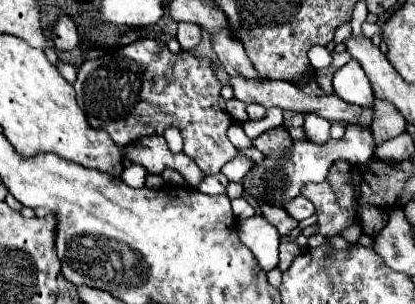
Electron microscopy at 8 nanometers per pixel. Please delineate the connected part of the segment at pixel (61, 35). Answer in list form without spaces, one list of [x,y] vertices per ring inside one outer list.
[[[62,16],[54,28],[54,36],[52,42],[58,50],[70,50],[74,46],[78,46],[78,32],[76,32],[76,24],[70,16]]]

